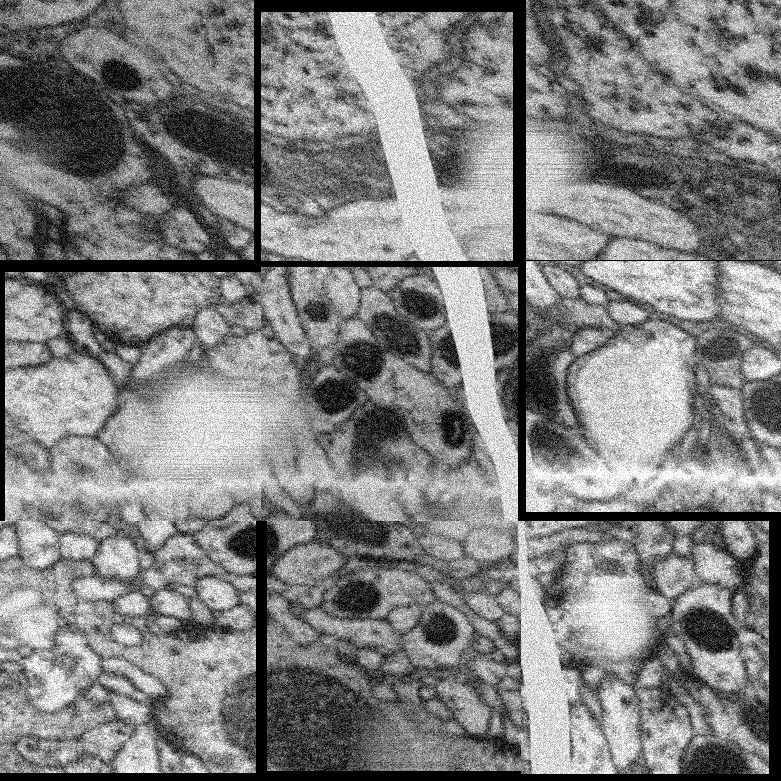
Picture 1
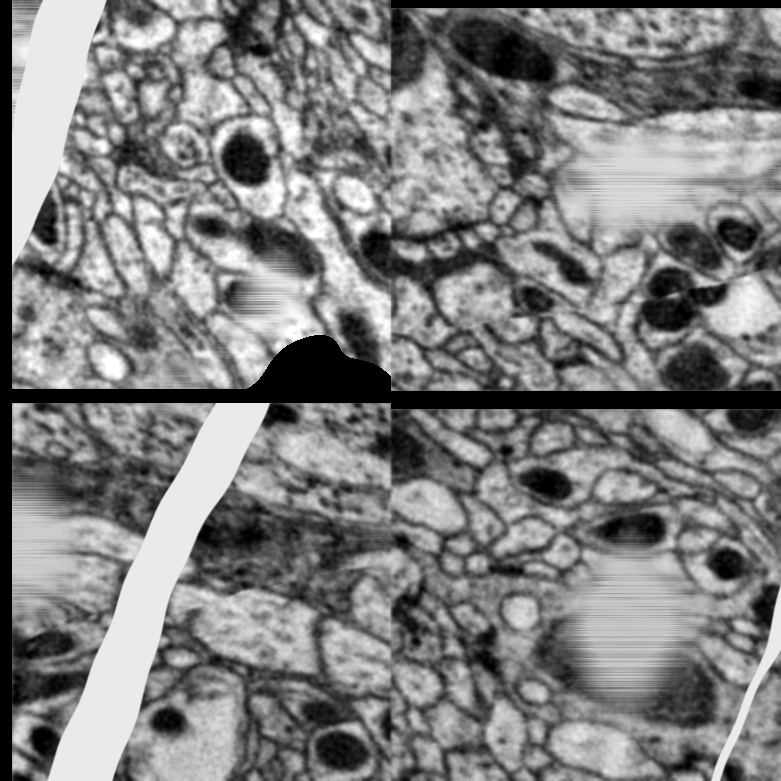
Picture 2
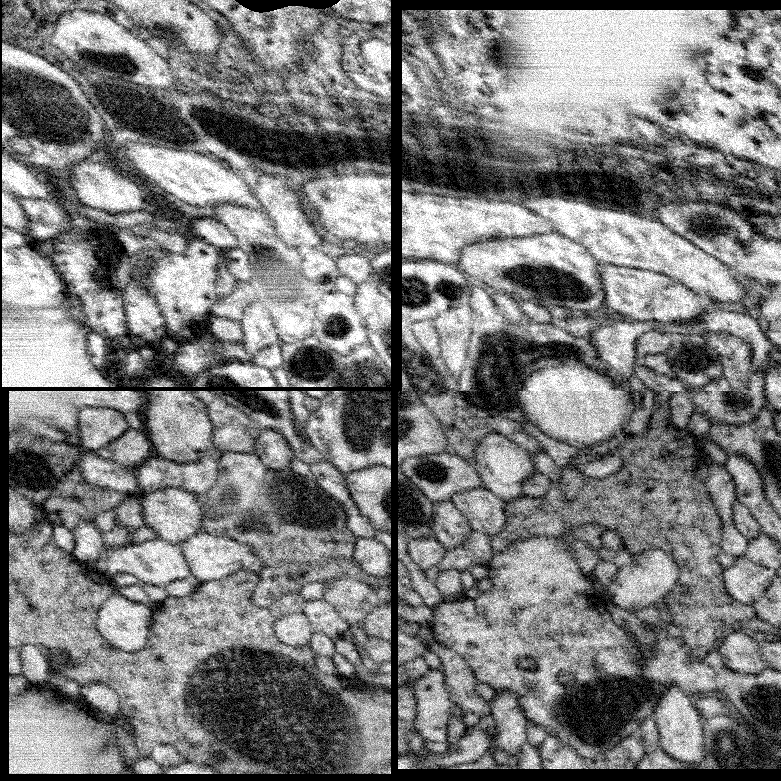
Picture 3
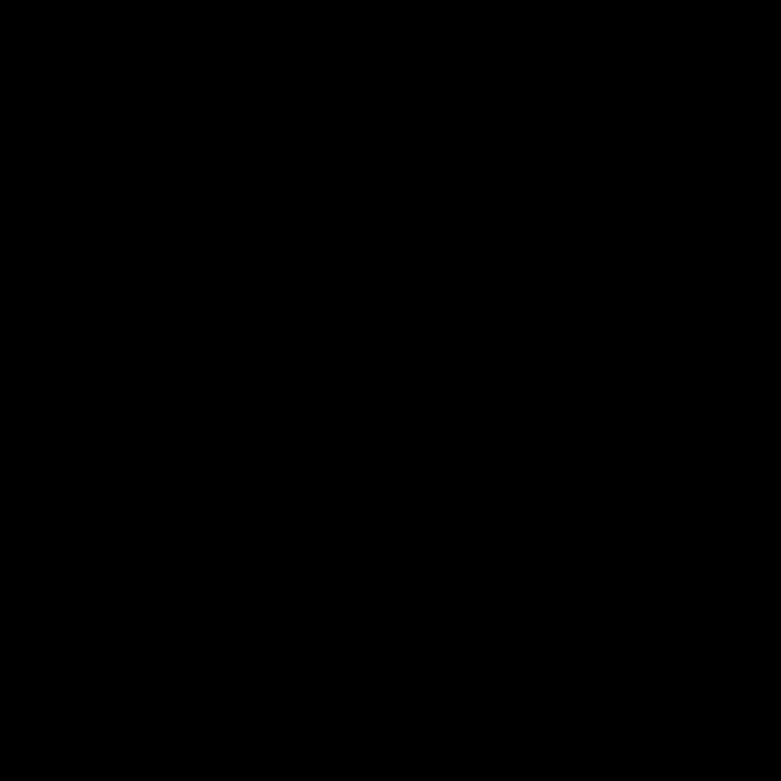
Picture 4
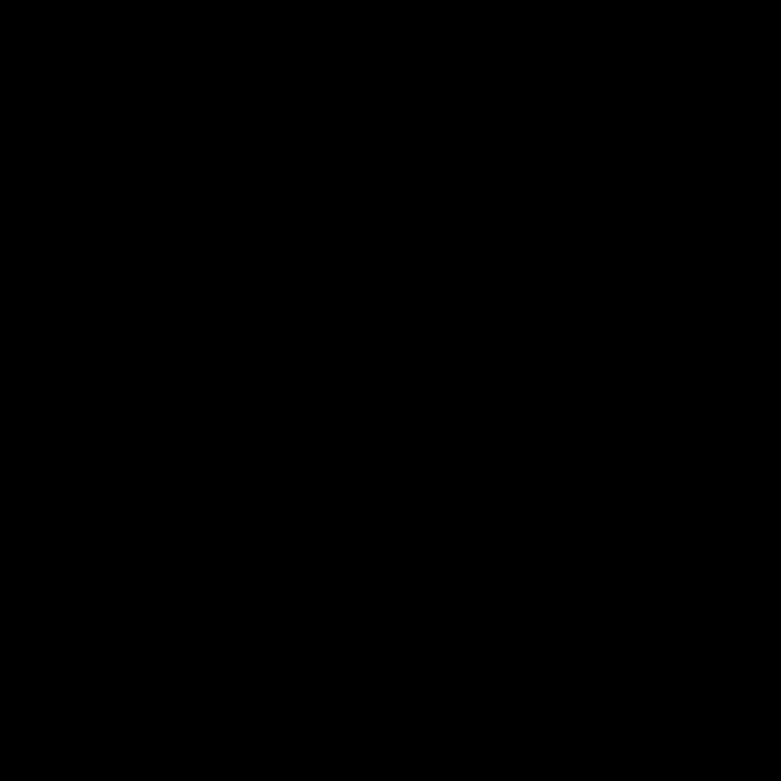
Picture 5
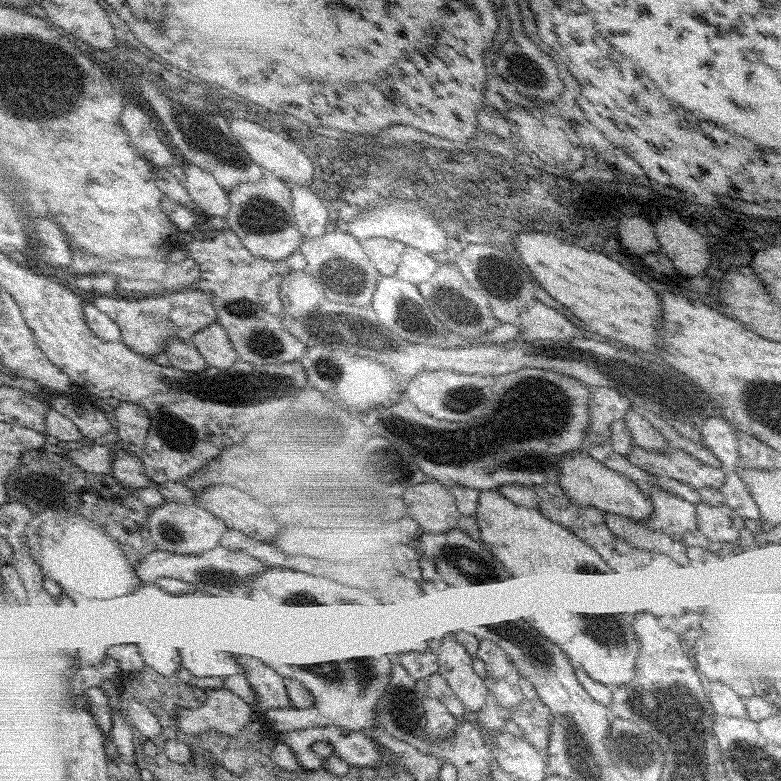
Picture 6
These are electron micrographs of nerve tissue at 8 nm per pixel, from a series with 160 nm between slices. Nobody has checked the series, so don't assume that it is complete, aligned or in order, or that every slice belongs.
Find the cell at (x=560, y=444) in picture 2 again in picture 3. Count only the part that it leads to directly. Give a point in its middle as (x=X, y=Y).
(x=176, y=513)

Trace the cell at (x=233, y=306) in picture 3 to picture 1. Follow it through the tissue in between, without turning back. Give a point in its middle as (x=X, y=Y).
(x=252, y=312)

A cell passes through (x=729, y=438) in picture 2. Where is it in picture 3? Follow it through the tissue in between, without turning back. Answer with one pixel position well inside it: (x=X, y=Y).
(x=486, y=512)

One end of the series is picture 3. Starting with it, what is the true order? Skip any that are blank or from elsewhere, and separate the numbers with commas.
3, 1, 2, 6

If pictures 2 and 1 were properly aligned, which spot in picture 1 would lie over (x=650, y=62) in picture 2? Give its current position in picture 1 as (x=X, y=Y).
(x=340, y=150)

